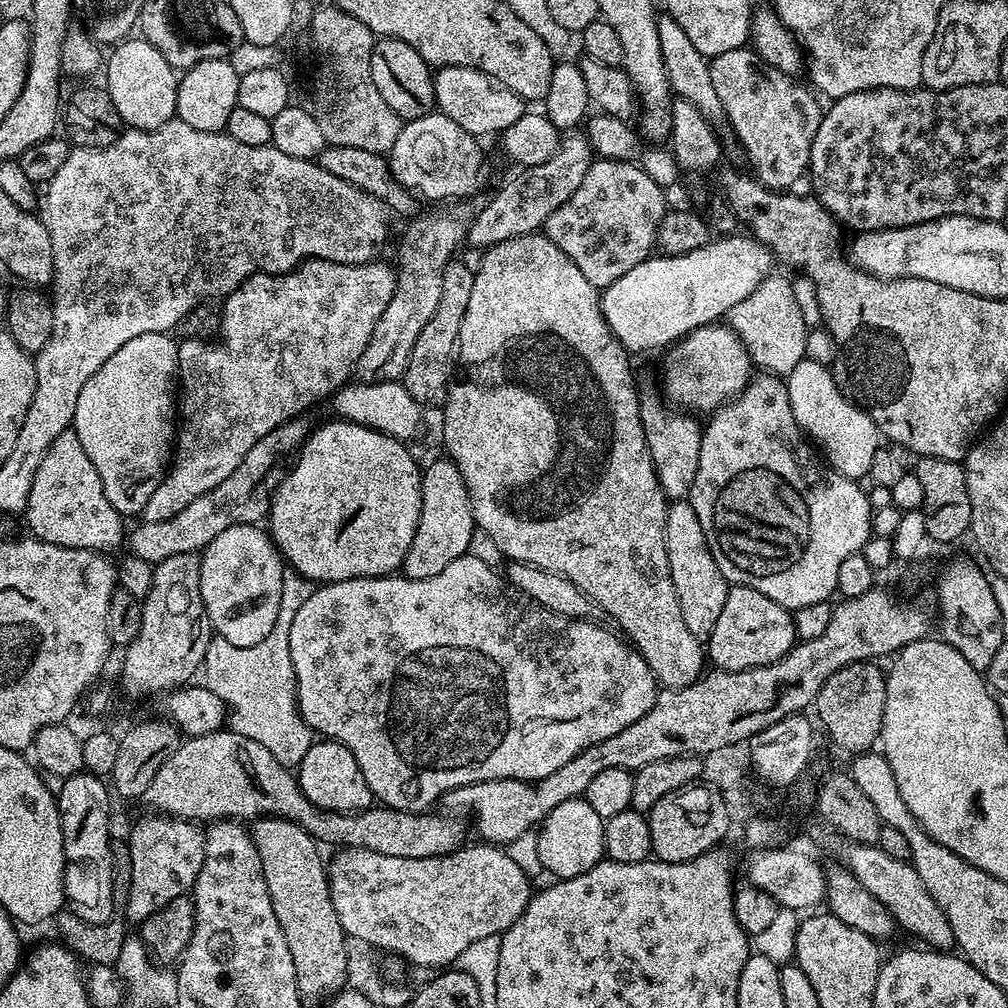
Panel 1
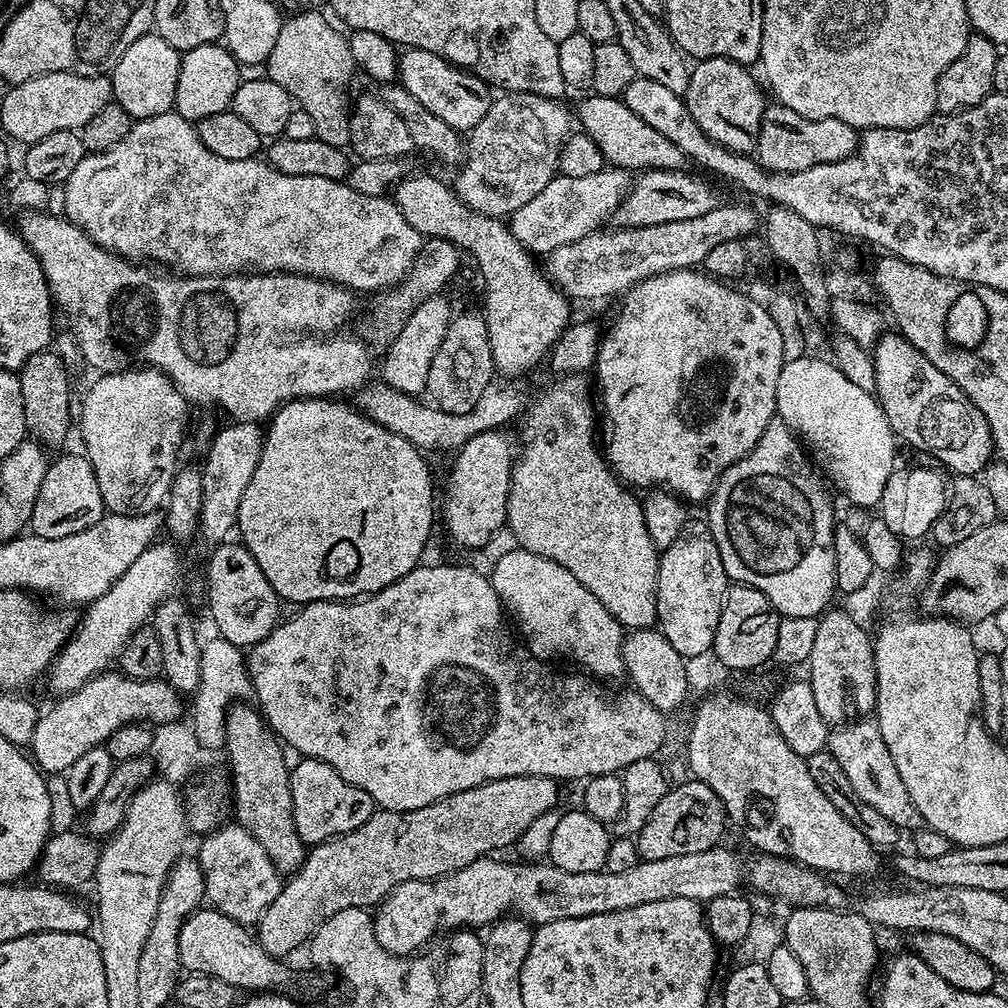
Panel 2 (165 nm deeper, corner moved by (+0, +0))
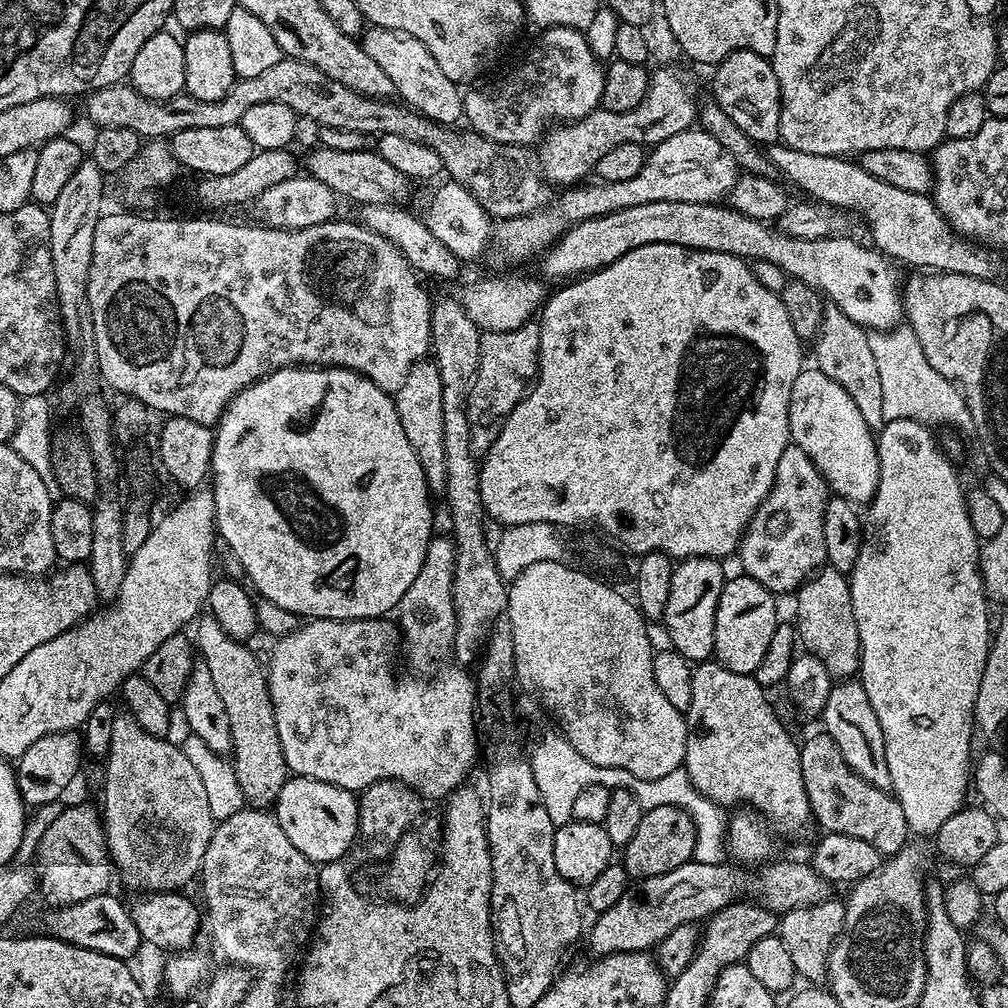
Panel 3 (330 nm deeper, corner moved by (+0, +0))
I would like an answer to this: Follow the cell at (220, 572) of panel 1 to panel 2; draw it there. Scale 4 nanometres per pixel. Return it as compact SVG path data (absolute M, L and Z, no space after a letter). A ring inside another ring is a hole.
M221 543L217 547L220 549L208 560L208 608L220 631L217 632L219 639L229 640L242 650L247 650L276 629L281 619L282 601L270 582L266 582L266 574L262 574L258 562L254 562L254 554L250 554L243 543L232 543Z

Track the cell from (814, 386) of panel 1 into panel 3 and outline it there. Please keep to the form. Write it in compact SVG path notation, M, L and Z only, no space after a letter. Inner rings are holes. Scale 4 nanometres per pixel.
M808 367L800 371L798 378L794 378L794 390L790 390L791 443L802 449L810 458L810 462L814 462L816 469L824 475L824 481L828 483L829 489L876 489L880 477L880 463L876 453L876 436L874 432L868 428L865 419L862 418L861 411L854 404L854 399L850 398L838 382L828 378L817 367Z

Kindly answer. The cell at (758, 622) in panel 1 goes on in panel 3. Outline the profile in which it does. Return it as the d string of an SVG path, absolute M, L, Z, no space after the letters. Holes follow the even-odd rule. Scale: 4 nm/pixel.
M739 574L725 579L722 594L718 598L718 614L714 618L714 660L726 670L734 670L734 674L753 675L770 647L770 637L774 634L778 617L776 617L777 597L768 591L762 582L747 574Z

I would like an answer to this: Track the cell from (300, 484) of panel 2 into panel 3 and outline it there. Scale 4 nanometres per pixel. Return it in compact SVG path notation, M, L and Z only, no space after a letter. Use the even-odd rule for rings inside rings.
M280 368L260 380L255 380L246 390L238 393L228 404L214 428L214 450L210 487L216 503L216 530L221 541L228 543L236 555L242 571L248 575L247 583L265 600L290 610L301 618L313 620L378 620L389 615L388 611L399 605L400 599L410 590L422 562L426 558L428 544L434 538L432 532L432 504L428 483L422 474L418 454L402 430L398 420L396 401L383 392L367 376L352 372L349 368Z

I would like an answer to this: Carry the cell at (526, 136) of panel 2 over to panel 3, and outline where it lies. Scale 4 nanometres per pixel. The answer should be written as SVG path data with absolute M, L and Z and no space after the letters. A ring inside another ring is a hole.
M660 68L651 73L646 98L642 98L634 110L615 112L601 106L581 120L564 122L545 131L538 144L538 171L549 185L576 186L587 177L584 176L587 172L591 173L595 169L598 158L614 150L614 146L655 146L666 142L666 138L674 138L674 134L682 134L682 130L693 127L697 120L698 96L692 93L691 82L676 68Z

